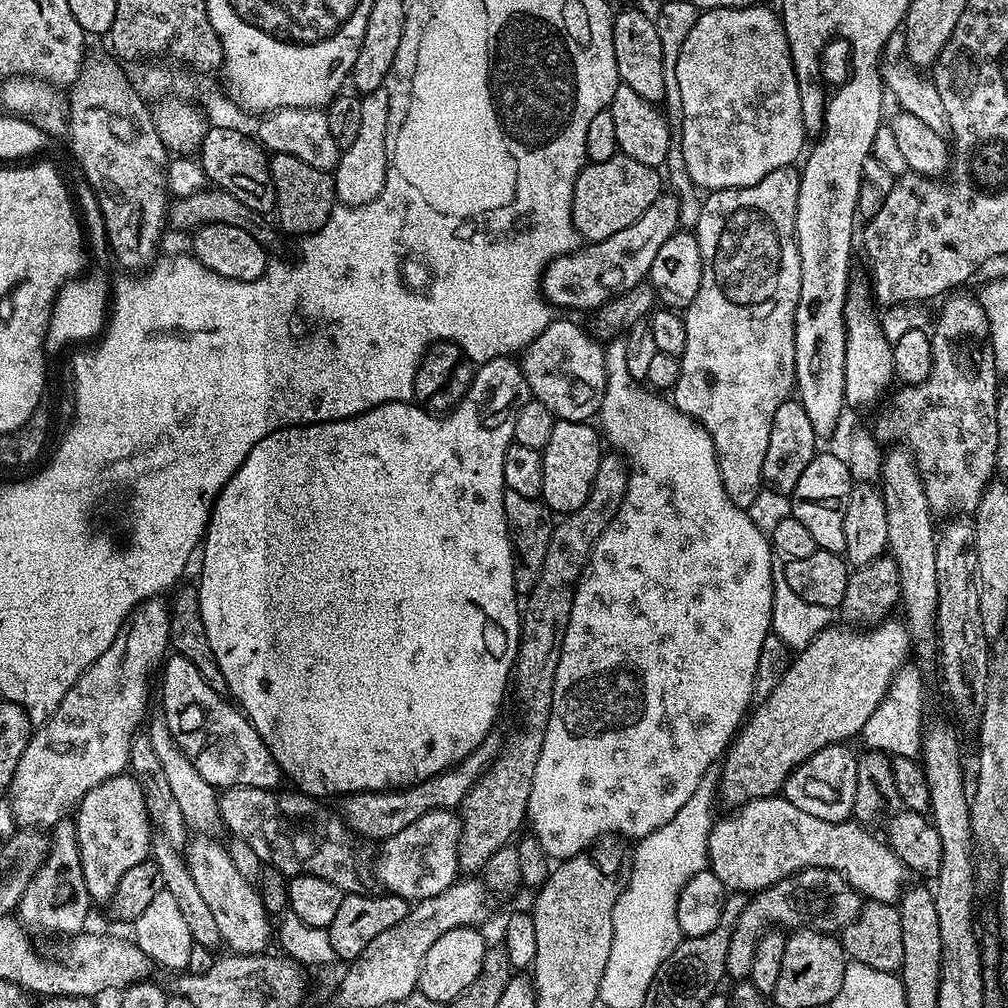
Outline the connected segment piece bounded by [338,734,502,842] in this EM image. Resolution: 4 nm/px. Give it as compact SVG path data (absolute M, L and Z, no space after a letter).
M489 734L470 755L452 768L438 773L434 778L426 778L421 784L411 784L408 788L394 788L386 792L350 792L339 797L338 815L348 829L369 842L383 842L406 830L410 822L418 822L422 814L430 814L439 808L459 809L466 794L480 780L480 775L492 765L500 754L502 740L496 734Z

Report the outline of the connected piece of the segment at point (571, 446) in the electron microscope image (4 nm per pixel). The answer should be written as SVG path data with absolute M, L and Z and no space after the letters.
M557 419L550 442L542 449L542 499L553 513L567 514L588 501L602 455L602 436L583 420Z

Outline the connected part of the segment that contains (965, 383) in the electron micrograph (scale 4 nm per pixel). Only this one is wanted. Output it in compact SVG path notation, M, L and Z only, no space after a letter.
M960 294L949 295L943 301L945 304L940 308L940 317L937 315L934 320L936 332L931 333L934 366L930 370L930 378L926 378L926 382L921 384L897 387L891 393L892 408L886 409L881 414L876 430L874 429L875 435L881 441L899 442L911 452L916 459L922 486L926 490L926 498L930 502L932 511L937 517L944 516L943 518L975 513L982 494L994 479L998 454L998 418L996 417L998 373L988 315L975 295L956 295Z

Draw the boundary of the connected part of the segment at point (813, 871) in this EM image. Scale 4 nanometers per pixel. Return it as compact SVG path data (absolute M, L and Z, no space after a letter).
M804 868L768 888L761 888L749 899L742 914L738 914L738 922L734 922L730 950L726 950L726 973L731 979L733 976L736 982L747 977L754 962L754 950L770 926L783 926L788 930L809 927L817 928L819 932L836 934L860 913L861 907L862 897L850 886L848 879L825 868Z

